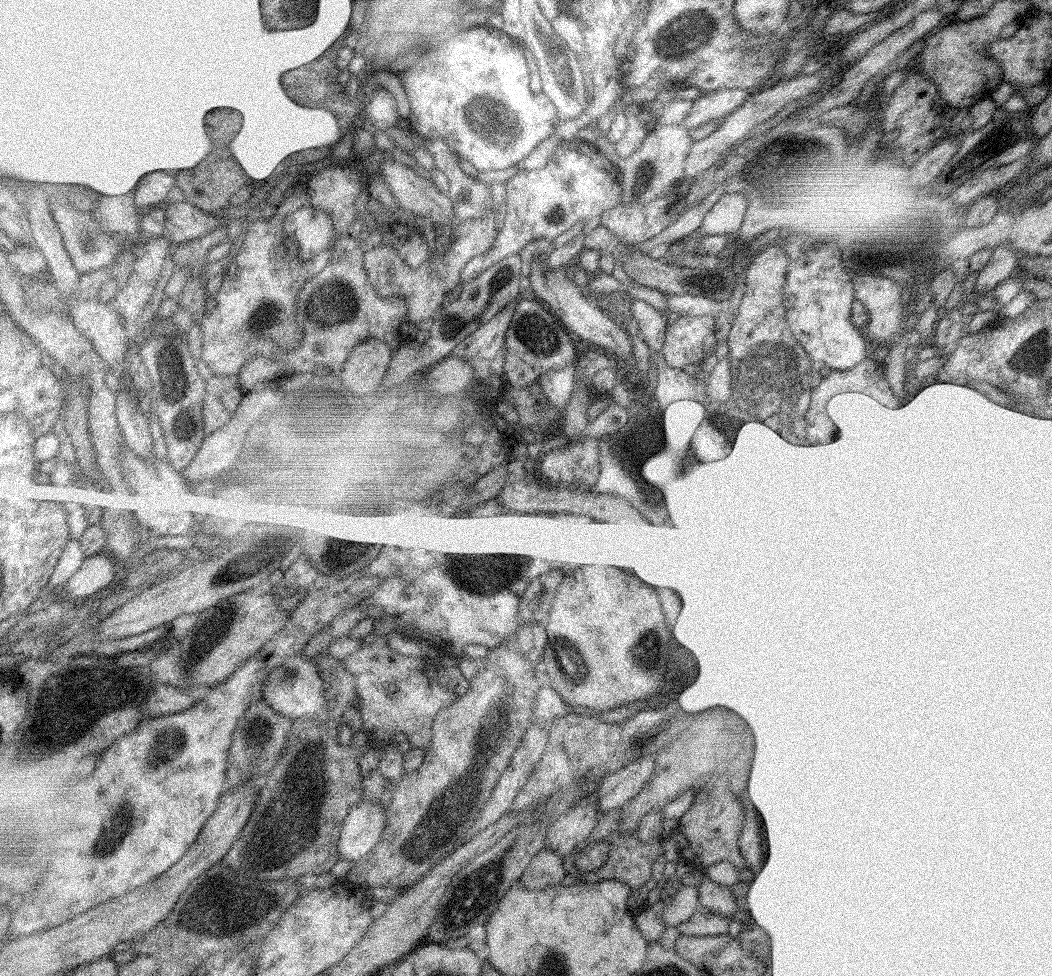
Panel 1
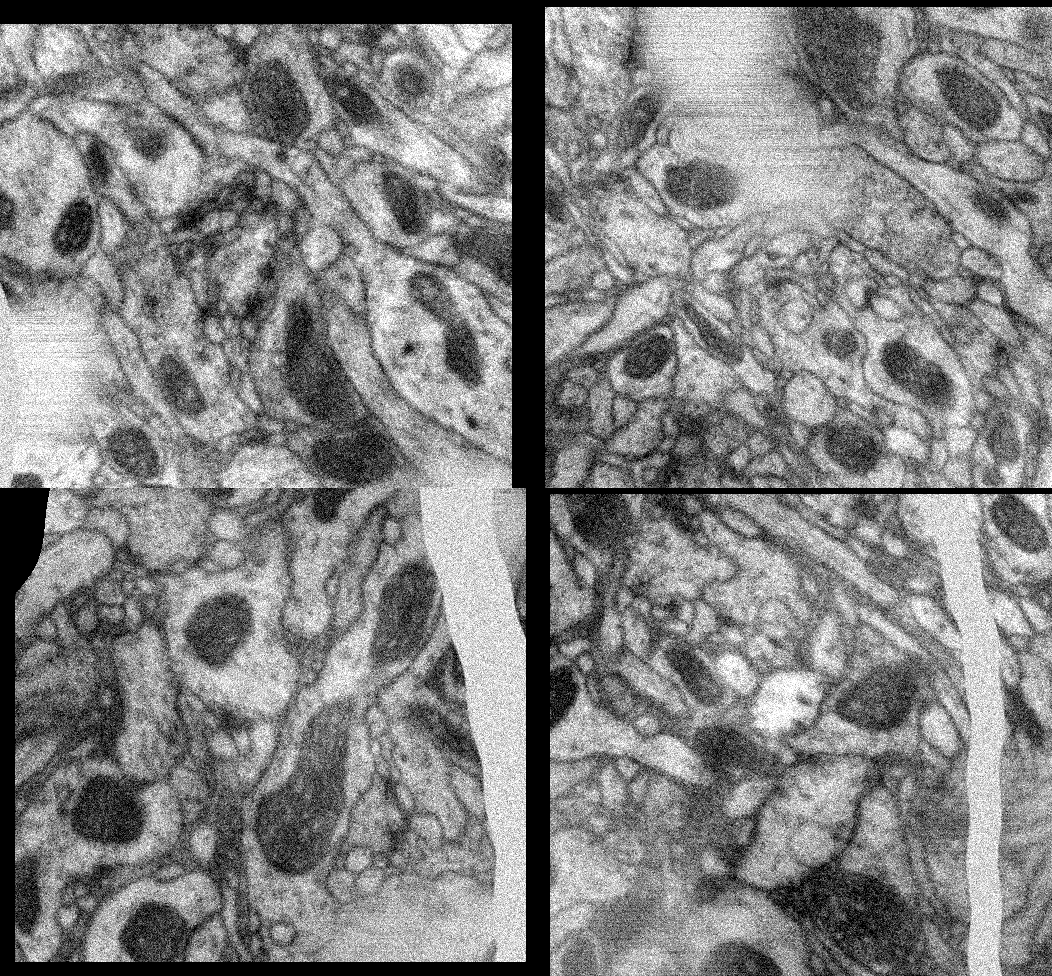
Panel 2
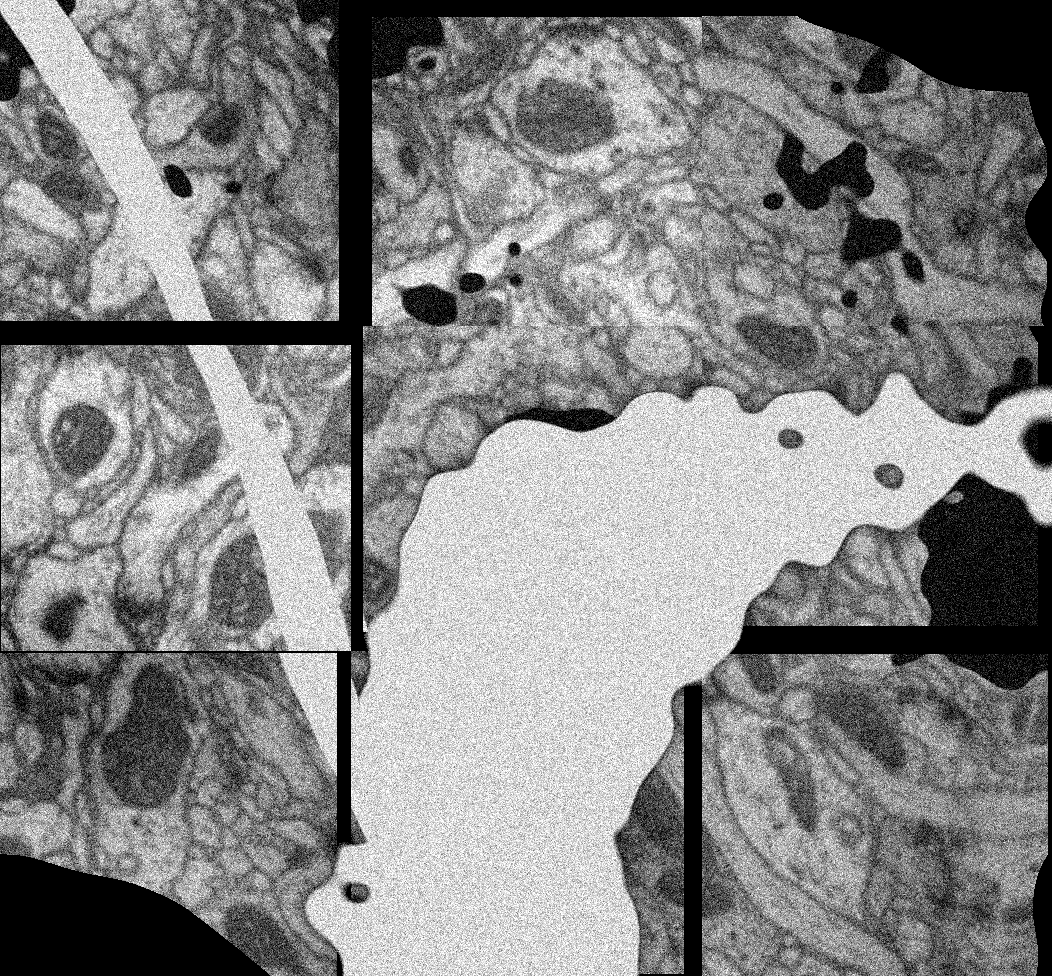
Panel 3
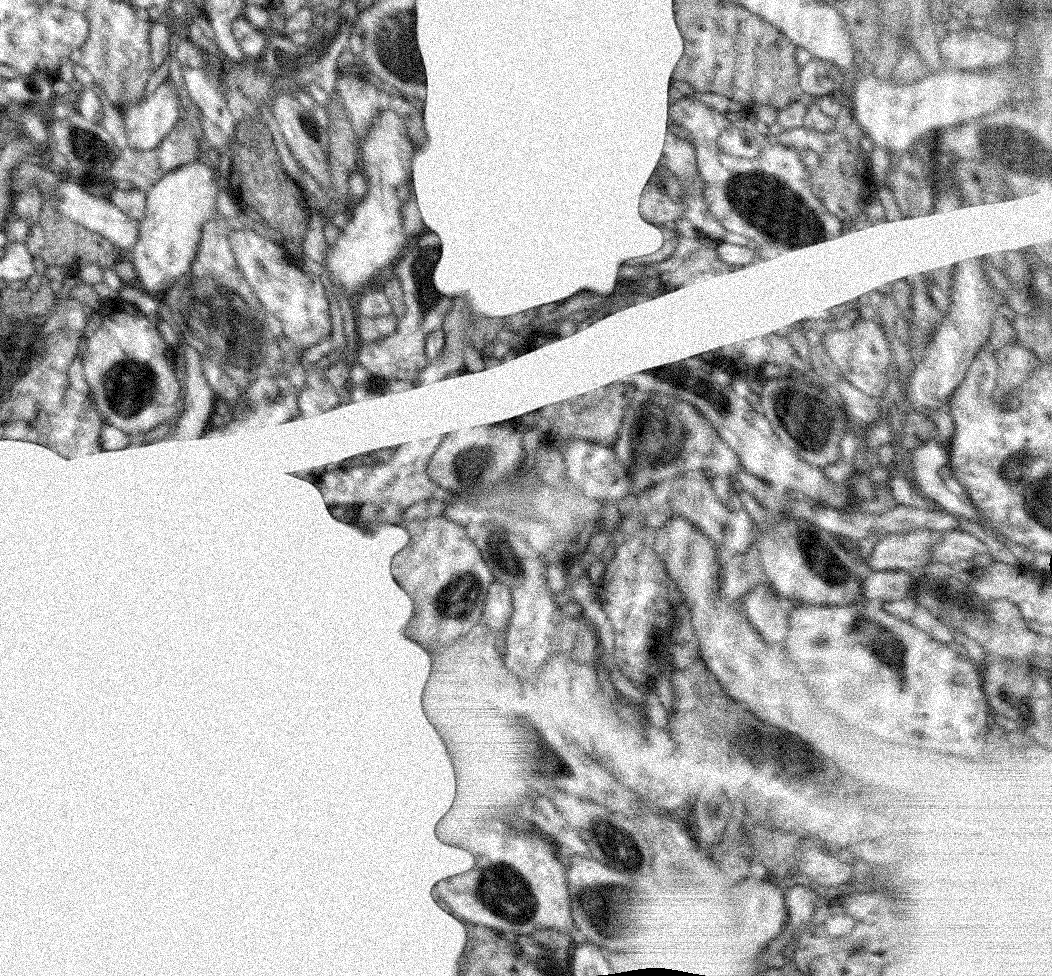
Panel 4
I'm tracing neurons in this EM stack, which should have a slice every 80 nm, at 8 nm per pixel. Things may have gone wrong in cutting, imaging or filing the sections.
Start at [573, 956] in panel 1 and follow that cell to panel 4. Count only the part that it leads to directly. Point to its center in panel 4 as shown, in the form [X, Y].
[499, 878]

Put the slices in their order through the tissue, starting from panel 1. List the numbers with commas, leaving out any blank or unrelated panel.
1, 2, 3, 4

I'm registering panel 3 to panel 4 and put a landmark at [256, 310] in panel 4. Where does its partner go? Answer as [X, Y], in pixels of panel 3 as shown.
[246, 312]

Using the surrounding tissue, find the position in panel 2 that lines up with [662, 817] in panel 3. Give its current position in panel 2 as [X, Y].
[319, 386]

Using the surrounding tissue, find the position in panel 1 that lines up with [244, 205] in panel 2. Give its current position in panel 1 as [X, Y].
[385, 634]

